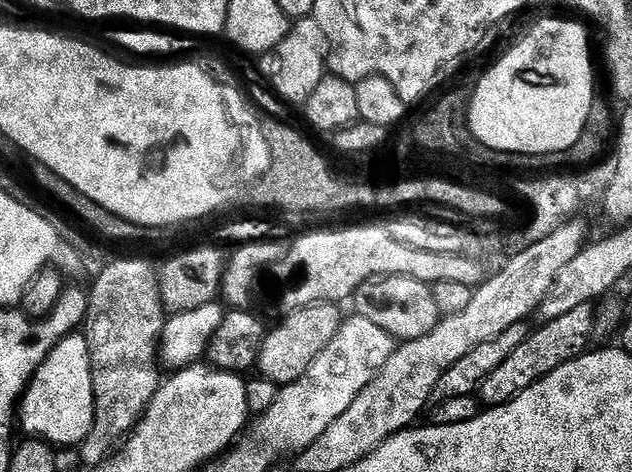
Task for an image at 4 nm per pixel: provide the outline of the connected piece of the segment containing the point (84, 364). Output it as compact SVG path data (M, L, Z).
M86 335L66 336L49 354L49 358L45 358L19 402L17 424L31 435L28 437L60 449L71 448L74 444L79 446L86 441L95 425L93 370Z

